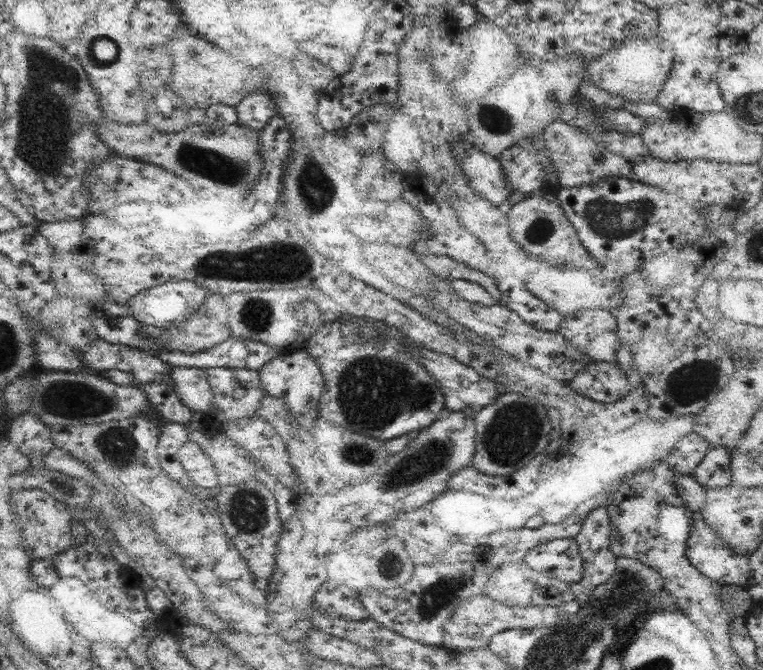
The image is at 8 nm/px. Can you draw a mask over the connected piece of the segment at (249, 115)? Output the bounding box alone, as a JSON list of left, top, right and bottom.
[236,91,278,133]

